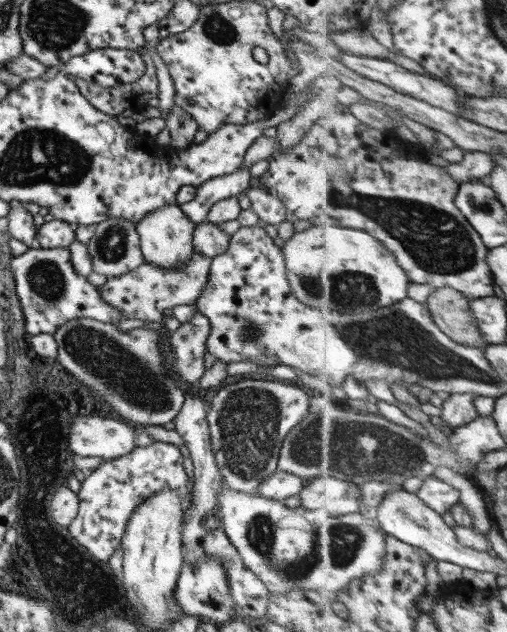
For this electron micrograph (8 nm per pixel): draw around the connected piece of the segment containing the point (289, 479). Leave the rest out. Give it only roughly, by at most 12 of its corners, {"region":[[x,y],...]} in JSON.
{"region":[[277,469],[254,495],[283,501],[307,480]]}

